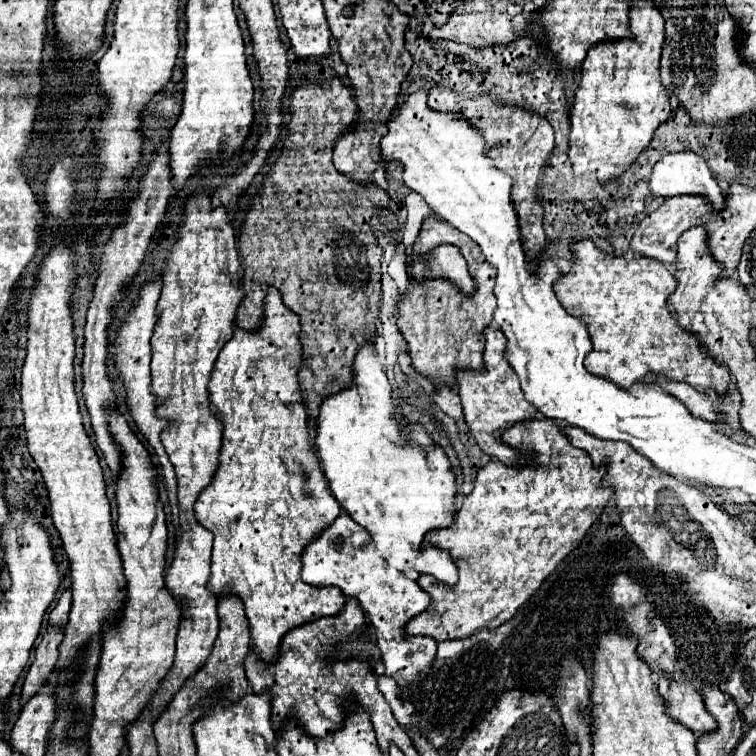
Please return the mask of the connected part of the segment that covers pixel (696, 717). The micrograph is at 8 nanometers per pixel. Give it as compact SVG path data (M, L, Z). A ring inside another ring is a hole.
M659 676L657 688L667 704L667 714L681 726L689 728L695 736L711 734L717 728L717 722L707 712L701 696L683 676L675 678L675 682L667 676Z

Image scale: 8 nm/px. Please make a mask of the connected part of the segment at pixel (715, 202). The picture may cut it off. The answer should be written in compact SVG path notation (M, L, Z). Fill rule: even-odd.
M675 152L669 154L665 158L661 158L651 174L649 180L649 188L653 194L659 196L677 196L677 194L701 194L703 198L707 198L707 202L711 202L713 210L721 210L725 206L725 196L717 184L717 180L713 178L709 166L705 164L705 160L693 152Z

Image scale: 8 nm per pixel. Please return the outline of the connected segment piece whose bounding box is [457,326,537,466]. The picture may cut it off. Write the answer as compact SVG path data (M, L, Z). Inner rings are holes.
M491 326L485 328L485 352L483 352L483 360L485 360L485 372L459 372L457 378L457 386L459 386L459 396L461 396L461 404L463 404L463 412L465 412L465 422L469 426L471 436L475 438L475 442L479 444L479 448L489 454L495 456L497 460L503 460L505 464L521 464L523 460L533 460L535 454L529 452L519 452L517 448L505 444L501 440L503 430L511 428L513 424L525 422L529 418L535 418L537 410L535 406L531 406L525 396L523 390L519 386L519 378L515 374L515 370L511 368L511 364L507 362L507 340L503 336L501 330L493 330Z

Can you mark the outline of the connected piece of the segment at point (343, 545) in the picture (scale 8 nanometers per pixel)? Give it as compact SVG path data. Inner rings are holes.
M341 512L339 518L335 518L335 522L327 526L323 534L319 534L319 538L305 546L301 562L303 582L311 586L339 586L345 596L355 596L363 610L369 612L369 620L377 630L375 636L385 662L385 674L397 680L401 688L399 696L405 694L405 698L411 698L411 694L419 688L429 692L433 686L429 674L435 660L437 642L429 638L425 638L425 642L415 642L419 638L405 634L403 626L419 612L427 610L431 598L425 590L419 588L415 580L387 566L387 560L377 554L375 542L371 542L371 534L367 534L367 530L363 530L363 526L359 526L347 512Z

